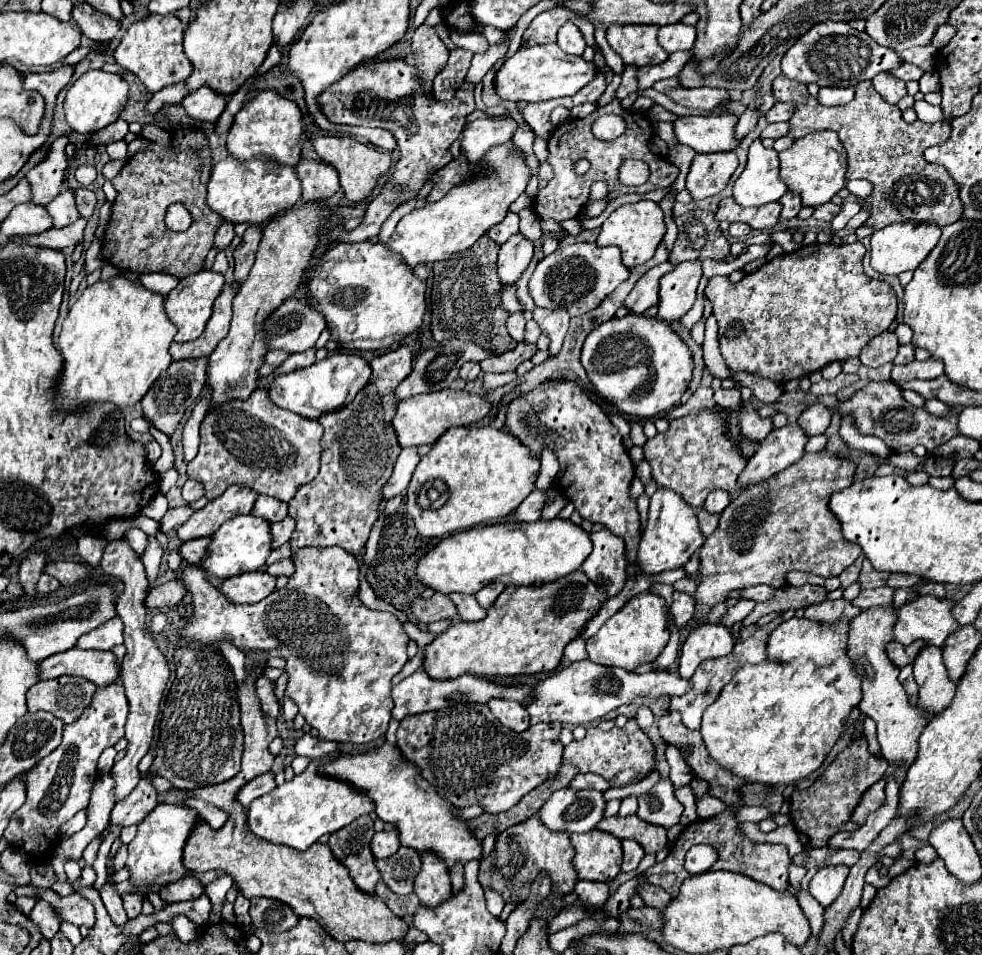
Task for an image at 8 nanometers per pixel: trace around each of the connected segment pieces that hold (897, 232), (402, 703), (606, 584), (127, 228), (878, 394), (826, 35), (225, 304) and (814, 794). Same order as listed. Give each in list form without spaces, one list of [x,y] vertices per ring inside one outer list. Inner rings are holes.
[[[891,223],[883,229],[877,229],[871,235],[871,267],[881,275],[899,275],[903,271],[915,271],[917,265],[931,253],[933,245],[937,245],[941,237],[941,229],[933,223]]]
[[[425,669],[415,671],[413,675],[409,675],[407,679],[403,679],[399,685],[393,687],[393,719],[401,721],[407,715],[417,715],[417,713],[425,713],[425,711],[439,711],[445,707],[451,707],[455,703],[461,703],[465,699],[465,703],[487,703],[493,697],[501,697],[507,701],[517,701],[521,705],[529,705],[533,699],[533,687],[529,685],[499,685],[495,681],[489,681],[485,677],[473,677],[473,675],[459,675],[455,679],[431,679]]]
[[[609,529],[591,533],[593,551],[583,563],[583,573],[601,589],[615,597],[627,581],[627,561],[625,561],[625,541],[613,535]]]
[[[171,125],[171,145],[149,145],[127,159],[123,169],[111,179],[117,189],[113,215],[103,239],[103,257],[119,267],[137,273],[163,271],[179,279],[201,271],[203,261],[213,247],[213,237],[223,219],[207,205],[207,181],[211,177],[211,149],[205,133],[195,125]],[[171,203],[183,203],[193,215],[187,231],[169,231],[163,223]]]
[[[879,381],[879,383],[869,383],[865,389],[857,391],[851,399],[839,403],[839,413],[851,413],[855,417],[857,427],[865,435],[875,435],[885,441],[885,445],[895,451],[895,453],[907,453],[915,445],[923,445],[927,453],[933,453],[939,445],[947,443],[955,435],[959,435],[957,413],[949,413],[945,417],[935,417],[927,409],[917,409],[911,403],[907,403],[901,397],[901,389],[893,381]]]
[[[823,21],[813,25],[781,59],[781,71],[785,77],[801,83],[815,81],[819,87],[855,87],[861,81],[873,79],[881,71],[897,67],[899,57],[893,49],[877,45],[877,41],[873,41],[865,31],[857,31],[839,21]]]
[[[237,281],[223,285],[221,293],[217,295],[217,301],[213,303],[213,315],[207,321],[207,327],[205,327],[205,331],[201,333],[201,337],[197,341],[189,341],[185,345],[175,343],[175,341],[171,343],[169,353],[175,361],[209,357],[209,353],[213,353],[217,343],[227,337],[229,323],[231,323],[231,301],[233,301],[237,289],[239,289]]]
[[[865,735],[851,741],[829,765],[829,771],[823,771],[823,775],[809,789],[793,793],[791,819],[793,819],[795,829],[805,833],[809,837],[811,847],[815,847],[815,849],[825,847],[827,841],[837,831],[855,831],[857,825],[851,821],[851,813],[855,811],[863,793],[885,775],[887,767],[889,767],[889,763],[885,759],[869,753]]]

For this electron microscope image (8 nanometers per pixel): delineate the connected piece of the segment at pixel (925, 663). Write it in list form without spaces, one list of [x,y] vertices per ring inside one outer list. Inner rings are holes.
[[[927,643],[913,663],[913,677],[919,685],[917,705],[927,711],[929,719],[949,707],[955,697],[957,685],[947,677],[947,669],[941,659],[941,649],[931,647]]]

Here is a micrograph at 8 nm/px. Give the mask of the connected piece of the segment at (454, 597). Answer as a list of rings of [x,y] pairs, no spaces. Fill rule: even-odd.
[[[451,593],[451,601],[459,609],[461,621],[481,621],[487,617],[487,609],[483,609],[475,597],[471,595],[461,595],[461,593]]]

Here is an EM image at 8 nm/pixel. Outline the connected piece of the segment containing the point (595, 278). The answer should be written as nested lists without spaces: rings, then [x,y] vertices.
[[[573,243],[559,247],[543,261],[539,261],[529,281],[529,293],[537,307],[545,309],[565,307],[571,317],[579,317],[595,309],[627,277],[629,269],[621,263],[621,251],[617,247],[597,247],[595,243]]]

